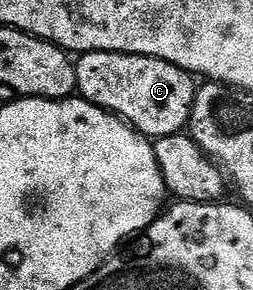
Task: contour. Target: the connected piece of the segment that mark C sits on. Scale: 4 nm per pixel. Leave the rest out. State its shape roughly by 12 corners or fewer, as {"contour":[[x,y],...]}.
{"contour":[[80,54],[79,97],[155,140],[187,127],[193,75],[161,58]]}

